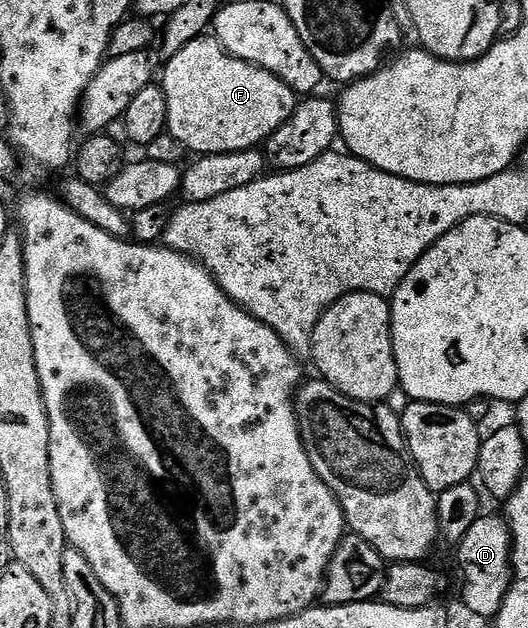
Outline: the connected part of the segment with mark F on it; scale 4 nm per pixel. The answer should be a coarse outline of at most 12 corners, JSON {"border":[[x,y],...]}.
{"border":[[191,40],[165,66],[167,132],[252,150],[295,112],[279,76]]}

